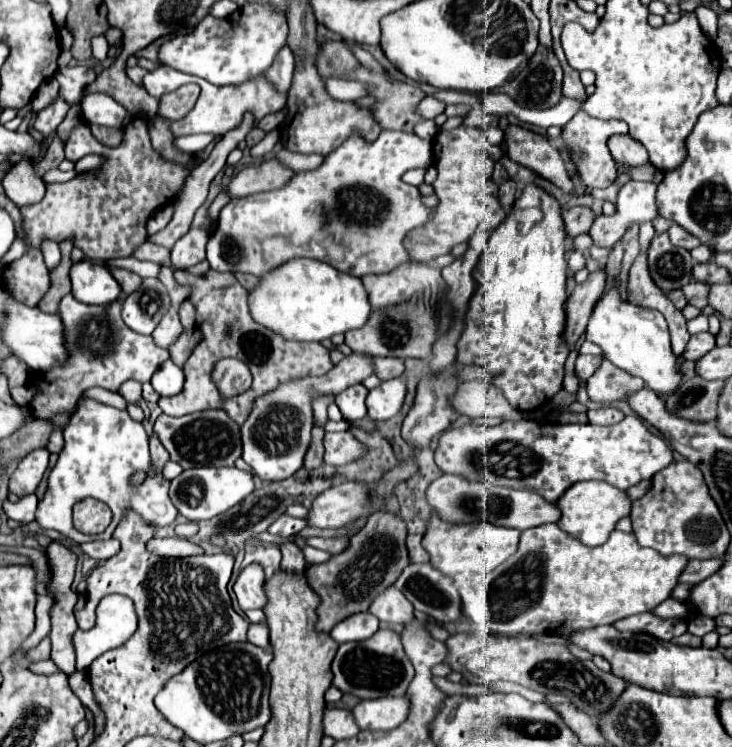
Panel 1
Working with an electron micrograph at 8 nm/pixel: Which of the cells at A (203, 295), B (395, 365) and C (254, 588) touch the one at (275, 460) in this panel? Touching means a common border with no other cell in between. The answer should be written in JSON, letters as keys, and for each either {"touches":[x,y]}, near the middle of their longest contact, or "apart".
{"A":{"touches":[282,384]},"B":{"touches":[373,366]},"C":"apart"}

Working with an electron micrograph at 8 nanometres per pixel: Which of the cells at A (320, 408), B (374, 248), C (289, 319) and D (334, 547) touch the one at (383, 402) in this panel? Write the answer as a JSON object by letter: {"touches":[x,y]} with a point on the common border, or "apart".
{"A":"apart","B":"apart","C":"apart","D":"apart"}

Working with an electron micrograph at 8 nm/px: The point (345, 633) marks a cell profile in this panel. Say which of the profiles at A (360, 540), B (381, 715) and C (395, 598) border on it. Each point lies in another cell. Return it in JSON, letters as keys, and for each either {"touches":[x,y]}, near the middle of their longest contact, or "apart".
{"A":{"touches":[347,617]},"B":"apart","C":{"touches":[375,616]}}

